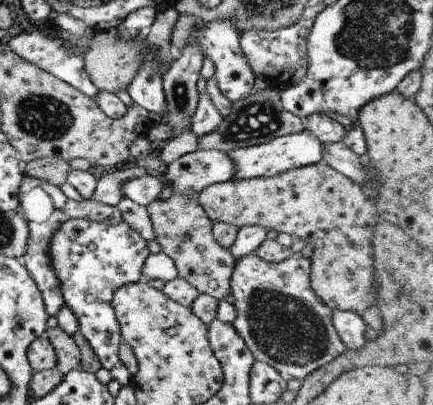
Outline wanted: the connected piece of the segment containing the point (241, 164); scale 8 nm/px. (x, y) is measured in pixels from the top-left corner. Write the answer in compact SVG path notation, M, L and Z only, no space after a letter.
M305 129L305 131L298 134L281 136L258 146L239 148L226 154L235 164L233 179L270 178L295 168L310 166L322 161L322 145L315 136Z

